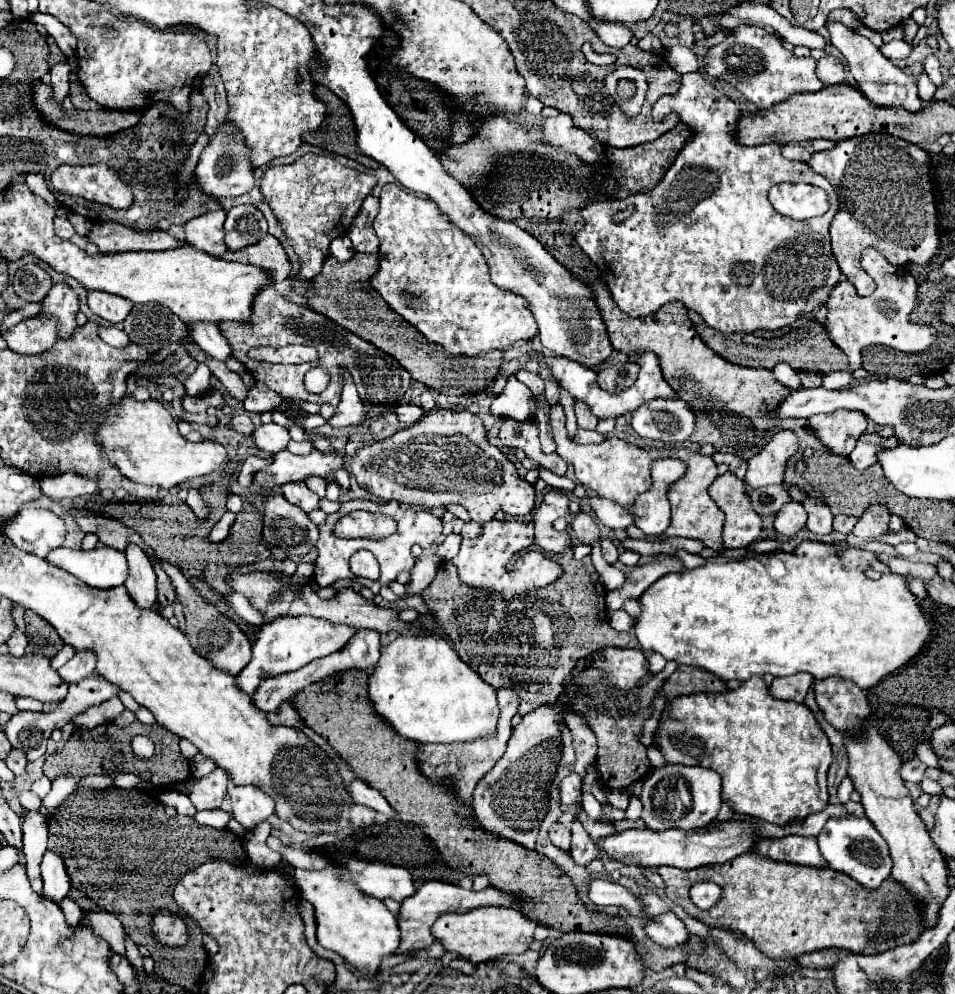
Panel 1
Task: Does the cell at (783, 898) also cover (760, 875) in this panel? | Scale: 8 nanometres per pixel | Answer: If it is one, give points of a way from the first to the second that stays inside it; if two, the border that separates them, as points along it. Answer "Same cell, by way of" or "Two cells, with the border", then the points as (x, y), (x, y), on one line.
Same cell, by way of (778, 890)

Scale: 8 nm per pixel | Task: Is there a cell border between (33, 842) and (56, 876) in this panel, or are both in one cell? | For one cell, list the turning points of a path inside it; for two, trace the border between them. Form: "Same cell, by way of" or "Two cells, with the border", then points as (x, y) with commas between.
Two cells, with the border (43, 895), (44, 881), (42, 880), (40, 864), (42, 856), (46, 853), (47, 849)

